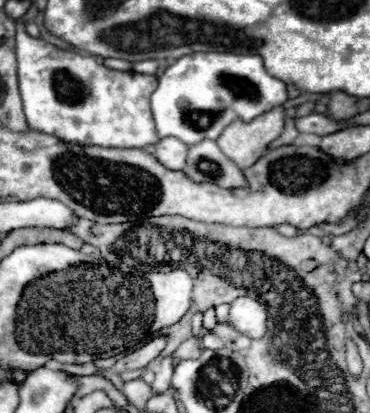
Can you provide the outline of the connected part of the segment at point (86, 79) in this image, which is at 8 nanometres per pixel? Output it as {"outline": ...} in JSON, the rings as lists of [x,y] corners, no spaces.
{"outline":[[[16,23],[16,59],[18,59],[18,81],[20,95],[24,101],[24,113],[30,129],[56,135],[66,143],[100,145],[100,147],[146,147],[158,143],[156,127],[150,111],[150,95],[156,89],[158,79],[142,73],[114,71],[98,63],[94,55],[58,49],[44,39],[34,39],[26,33],[24,23]]]}

